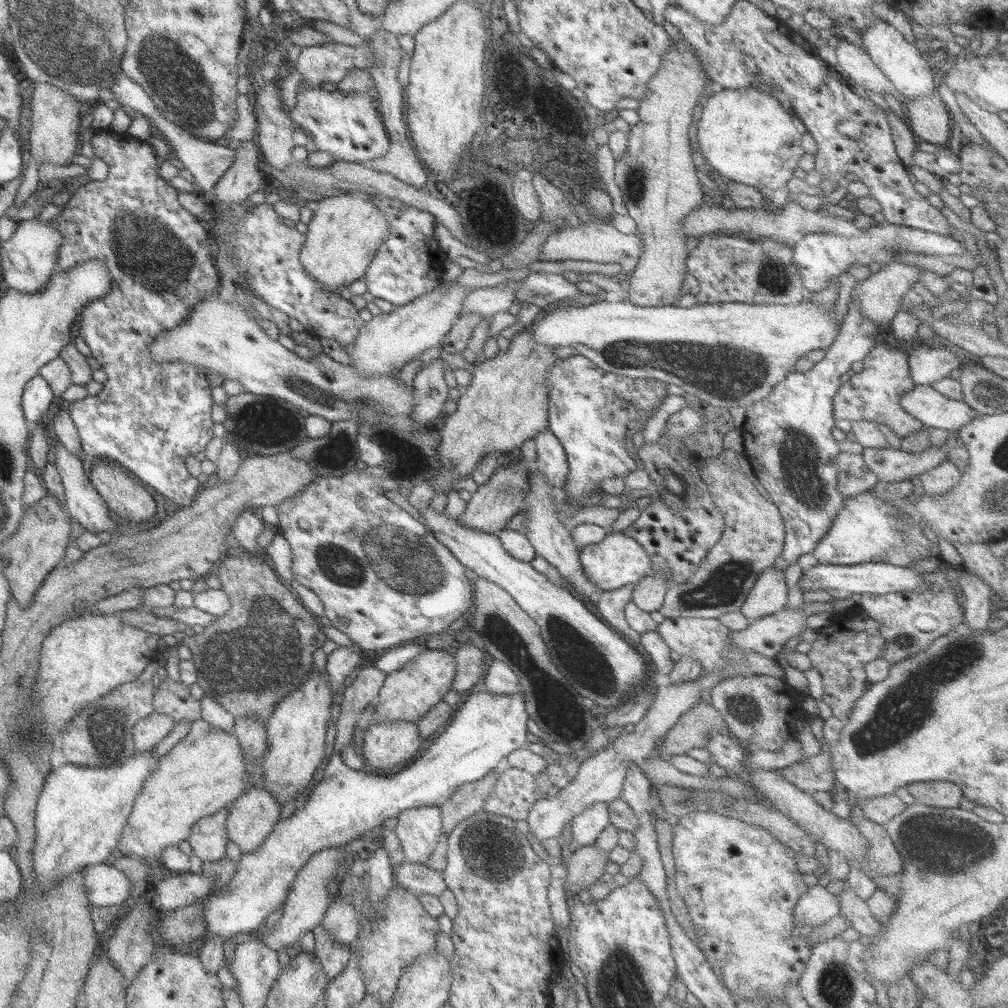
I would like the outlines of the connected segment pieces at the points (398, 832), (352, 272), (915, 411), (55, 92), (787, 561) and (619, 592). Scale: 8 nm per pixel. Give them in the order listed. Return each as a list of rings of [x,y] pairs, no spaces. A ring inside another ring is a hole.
[[[423,806],[403,810],[396,819],[393,832],[401,845],[403,862],[425,865],[443,834],[438,808]]]
[[[340,194],[332,196],[312,205],[313,215],[306,224],[307,232],[298,259],[303,271],[327,292],[339,292],[338,288],[348,287],[355,280],[362,279],[365,275],[370,260],[373,258],[377,247],[383,242],[388,233],[388,224],[383,213],[372,203],[371,199],[361,194]]]
[[[914,386],[900,398],[901,410],[923,427],[957,432],[978,416],[963,401],[947,398],[930,386]]]
[[[35,83],[31,101],[29,154],[39,167],[41,164],[67,166],[79,150],[79,104],[71,95],[45,83]]]
[[[847,305],[837,336],[826,349],[825,356],[803,373],[789,371],[761,400],[748,404],[745,407],[745,420],[739,428],[742,436],[742,453],[761,488],[778,508],[783,521],[782,551],[772,566],[781,572],[793,565],[798,556],[809,554],[815,548],[819,539],[829,530],[832,520],[844,503],[844,496],[836,489],[837,469],[832,465],[832,460],[840,453],[837,441],[831,435],[834,427],[831,416],[832,398],[841,385],[839,381],[841,374],[850,373],[851,364],[863,360],[869,350],[874,348],[878,336],[877,327],[871,321],[863,319],[855,308],[857,308],[855,305]]]
[[[631,585],[620,586],[615,590],[602,592],[594,601],[601,620],[618,632],[630,645],[639,643],[639,634],[627,628],[623,614],[625,605],[631,601],[631,591]]]

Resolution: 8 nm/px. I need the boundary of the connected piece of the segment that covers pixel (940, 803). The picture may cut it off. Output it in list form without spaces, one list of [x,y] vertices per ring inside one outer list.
[[[940,781],[909,784],[907,793],[915,802],[939,809],[955,808],[962,798],[957,786]]]

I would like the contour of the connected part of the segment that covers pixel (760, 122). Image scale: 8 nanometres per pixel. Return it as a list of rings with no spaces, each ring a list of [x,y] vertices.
[[[763,87],[715,88],[703,100],[695,133],[706,165],[721,178],[758,190],[769,200],[771,211],[789,201],[787,180],[793,176],[797,160],[804,152],[799,145],[801,134],[794,127],[791,113],[781,107],[771,90]]]

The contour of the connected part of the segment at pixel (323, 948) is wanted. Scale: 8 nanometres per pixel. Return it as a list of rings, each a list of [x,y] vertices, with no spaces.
[[[320,926],[312,930],[312,935],[315,944],[314,956],[319,961],[323,974],[329,982],[346,966],[350,952],[345,946],[338,944],[330,934],[326,934]]]

